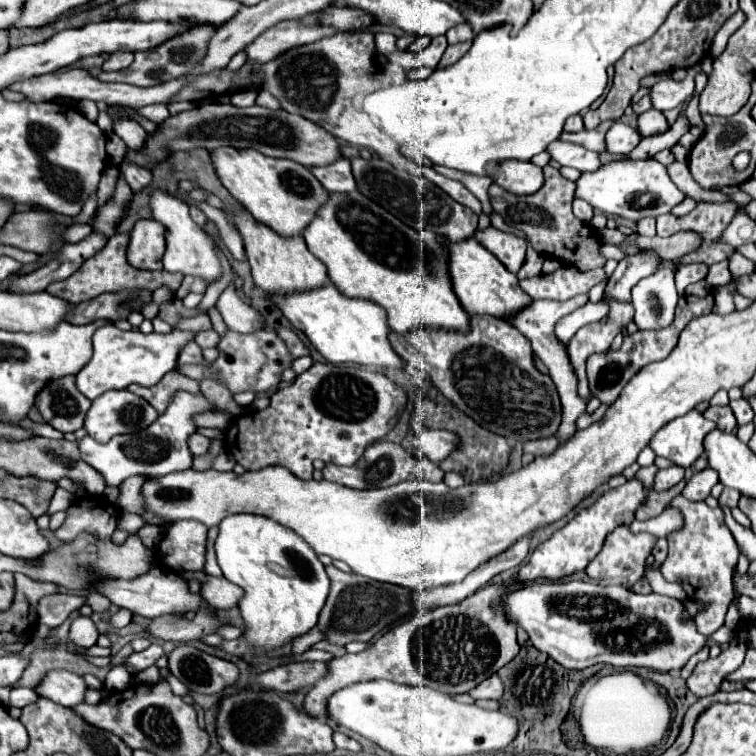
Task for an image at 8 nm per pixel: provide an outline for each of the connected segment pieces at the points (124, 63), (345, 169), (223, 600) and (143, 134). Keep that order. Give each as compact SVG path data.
M117 51L117 53L111 53L109 59L103 63L103 71L127 69L131 63L133 63L133 53L131 51Z
M339 157L331 165L325 167L309 167L317 181L329 191L329 193L349 193L355 191L355 179L351 175L351 163L347 157Z
M207 575L207 579L201 583L199 593L215 609L235 607L237 601L243 595L241 589L237 585L233 585L233 583L229 583L225 577L211 577L211 575Z
M133 119L127 121L115 121L115 133L127 143L131 151L141 151L147 141L147 131Z

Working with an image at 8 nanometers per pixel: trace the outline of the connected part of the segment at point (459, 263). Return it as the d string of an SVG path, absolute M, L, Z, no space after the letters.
M475 237L465 239L461 243L453 243L445 239L445 247L449 251L449 277L453 285L453 293L457 295L461 307L469 311L469 315L493 315L493 317L507 317L513 311L519 311L521 307L527 307L531 303L529 295L521 291L517 283L517 275L509 273L505 265L501 265L493 253L489 253Z

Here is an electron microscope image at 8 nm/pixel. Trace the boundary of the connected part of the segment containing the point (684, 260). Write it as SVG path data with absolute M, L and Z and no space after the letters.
M697 203L697 207L693 209L693 213L685 215L685 217L675 217L675 215L659 215L657 217L657 235L659 237L671 237L679 231L693 231L701 237L701 247L697 247L695 251L679 257L679 259L673 259L673 263L677 267L683 267L683 265L691 265L691 263L705 263L705 265L713 265L713 263L719 263L719 261L725 261L729 259L735 249L733 247L721 247L721 235L725 231L725 227L731 223L735 215L735 203L723 203L723 205L715 205L715 203Z

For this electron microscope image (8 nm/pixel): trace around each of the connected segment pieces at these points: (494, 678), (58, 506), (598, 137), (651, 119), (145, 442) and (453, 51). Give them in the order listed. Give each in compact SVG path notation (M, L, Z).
M495 673L489 679L485 679L481 685L477 685L469 695L473 699L501 699L503 697L503 681Z
M57 487L50 501L48 514L53 515L59 511L68 509L75 501L75 496L61 487Z
M605 121L601 123L597 129L593 131L587 131L583 129L581 133L561 133L561 139L563 141L569 141L569 143L575 143L575 145L583 145L585 149L589 151L595 151L595 153L605 153L605 133L609 131L609 127L613 125L615 121Z
M645 111L639 115L639 131L643 137L651 137L651 135L661 135L669 129L671 125L667 123L665 115L661 111Z
M177 391L167 405L165 413L153 421L151 427L129 433L129 435L117 435L109 443L99 443L93 437L83 437L79 441L79 451L81 459L91 465L95 471L99 471L105 479L105 485L109 487L119 487L127 477L141 475L147 481L159 479L167 473L173 471L183 471L193 465L195 455L189 451L189 437L197 431L197 425L193 423L193 417L199 413L215 411L215 407L207 401L207 397L199 393L187 393L187 391Z
M457 43L457 45L449 45L447 47L447 51L445 51L445 55L443 55L443 59L441 59L441 63L437 65L437 67L449 67L449 65L453 65L453 63L457 63L465 53L467 53L467 49L471 47L471 43Z

